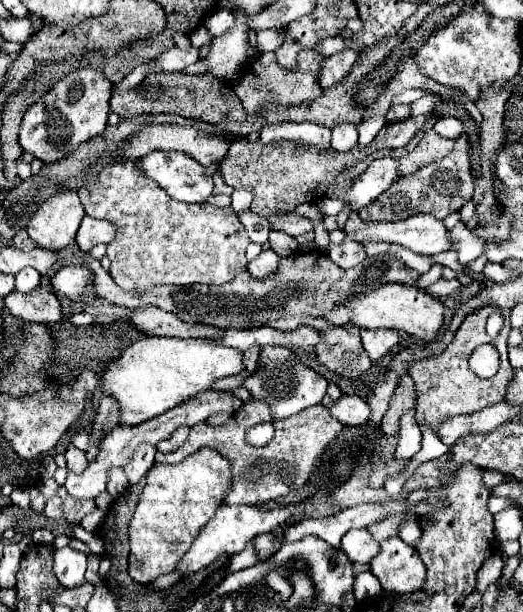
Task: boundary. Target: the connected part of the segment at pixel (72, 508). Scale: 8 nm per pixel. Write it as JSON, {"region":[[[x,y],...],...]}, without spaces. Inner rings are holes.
{"region":[[[71,497],[65,499],[65,519],[69,523],[81,523],[81,519],[87,513],[91,513],[93,509],[97,509],[97,505],[91,499],[85,499],[85,501],[77,501],[77,499],[71,499]]]}

